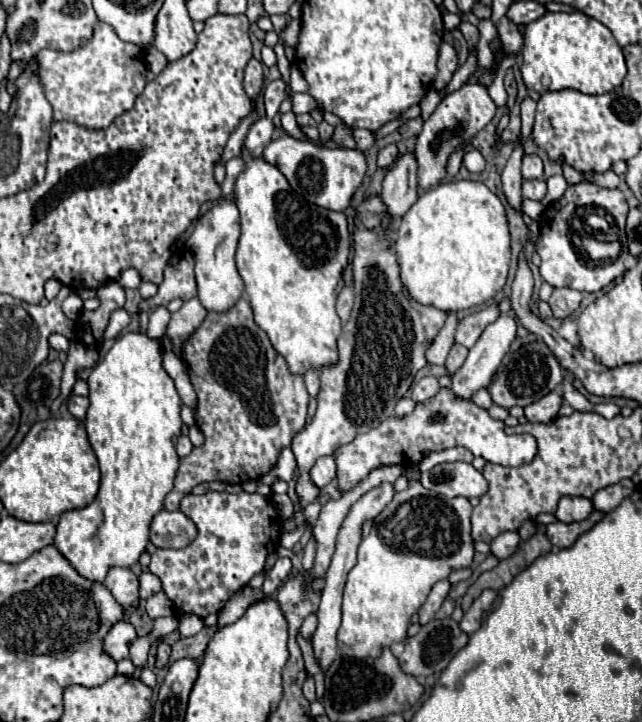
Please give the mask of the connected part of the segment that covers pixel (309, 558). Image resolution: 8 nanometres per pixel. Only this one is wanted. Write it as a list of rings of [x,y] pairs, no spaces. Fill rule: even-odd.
[[[309,541],[307,545],[305,545],[305,549],[303,549],[303,571],[307,573],[309,569],[311,569],[311,565],[313,565],[313,557],[315,557],[315,541]]]

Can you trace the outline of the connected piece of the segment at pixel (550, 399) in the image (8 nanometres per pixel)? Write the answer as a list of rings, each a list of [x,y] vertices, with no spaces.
[[[553,391],[553,393],[545,395],[543,399],[535,401],[533,405],[527,405],[525,407],[525,417],[531,423],[549,423],[549,421],[553,421],[553,417],[557,417],[561,403],[563,403],[561,393]]]

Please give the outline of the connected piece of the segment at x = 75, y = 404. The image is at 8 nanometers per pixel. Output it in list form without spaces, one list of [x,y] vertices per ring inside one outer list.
[[[69,395],[67,399],[67,409],[75,419],[85,419],[89,407],[89,399],[87,397],[79,397],[79,395]]]

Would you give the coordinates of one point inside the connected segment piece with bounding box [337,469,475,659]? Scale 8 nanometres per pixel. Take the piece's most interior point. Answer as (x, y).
(419, 538)

